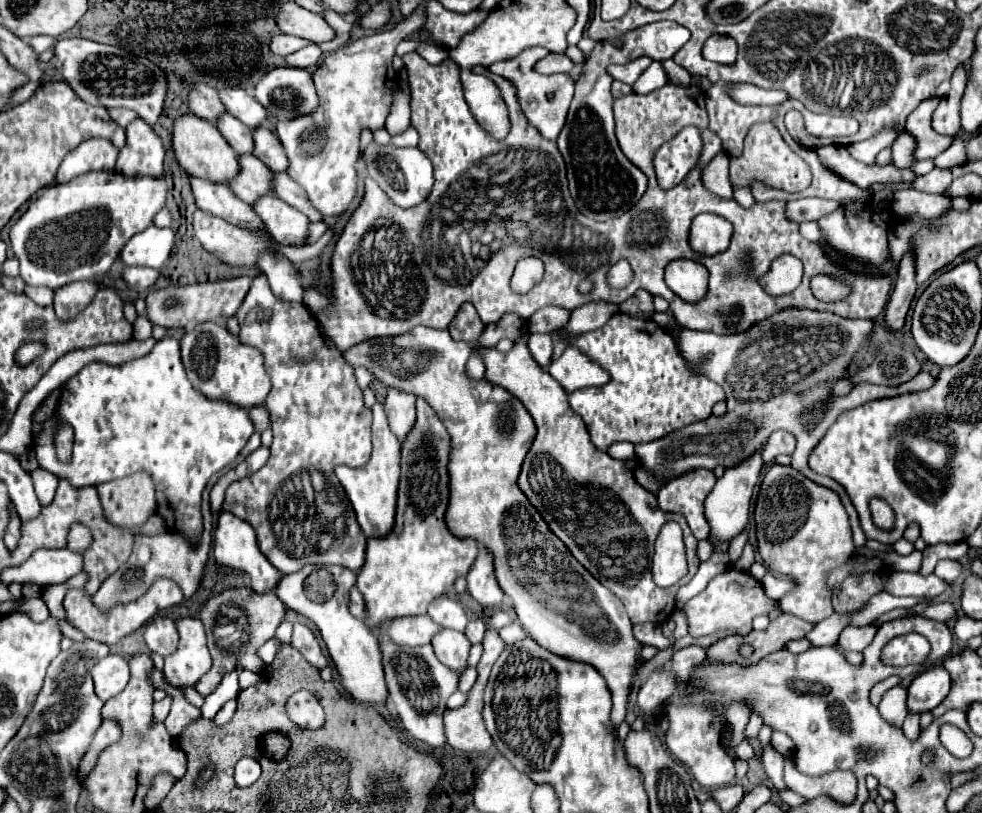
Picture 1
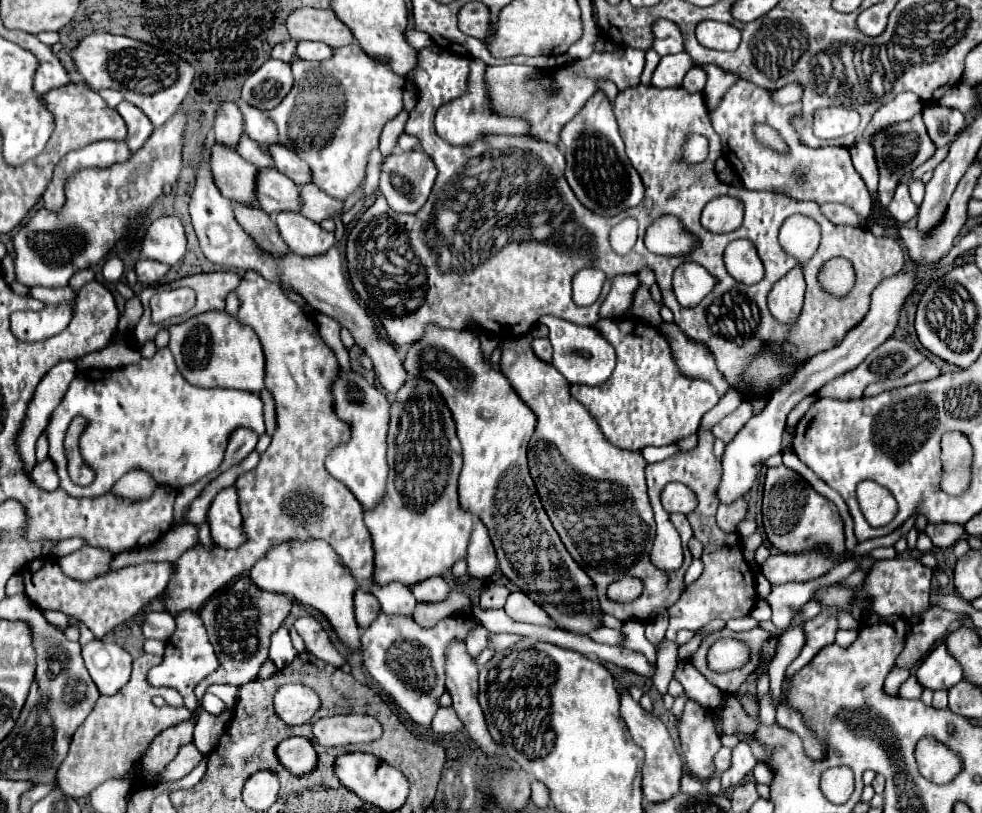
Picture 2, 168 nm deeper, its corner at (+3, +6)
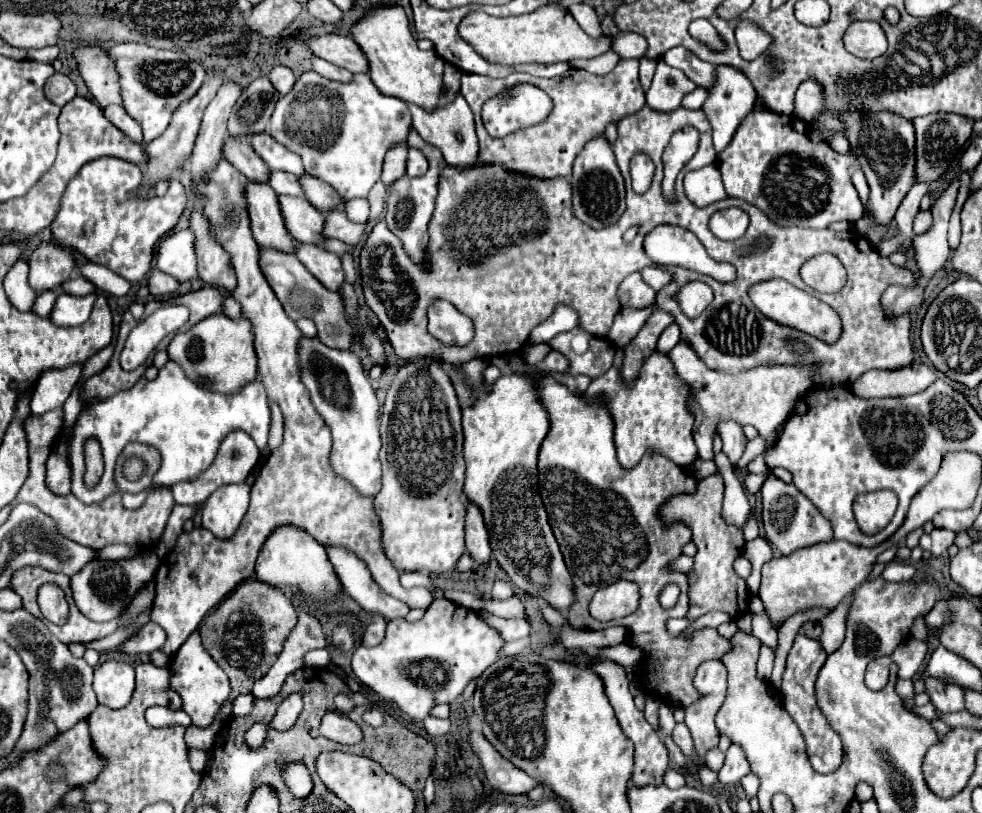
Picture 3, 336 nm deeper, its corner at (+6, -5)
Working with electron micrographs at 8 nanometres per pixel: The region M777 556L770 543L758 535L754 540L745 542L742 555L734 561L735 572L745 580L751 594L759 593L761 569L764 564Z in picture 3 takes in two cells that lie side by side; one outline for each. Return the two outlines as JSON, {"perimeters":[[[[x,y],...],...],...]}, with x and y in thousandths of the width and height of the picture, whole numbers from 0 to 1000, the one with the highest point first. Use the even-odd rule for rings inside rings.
{"perimeters":[[[[772,658],[768,664],[759,667],[756,684],[759,684],[766,695],[764,710],[759,713],[762,726],[765,731],[772,731],[775,717],[775,700],[780,691],[786,689],[791,681],[784,668]]],[[[756,683],[749,686],[745,697],[752,708],[754,708],[757,713],[761,713],[766,704],[766,695],[764,694],[763,689]]]]}

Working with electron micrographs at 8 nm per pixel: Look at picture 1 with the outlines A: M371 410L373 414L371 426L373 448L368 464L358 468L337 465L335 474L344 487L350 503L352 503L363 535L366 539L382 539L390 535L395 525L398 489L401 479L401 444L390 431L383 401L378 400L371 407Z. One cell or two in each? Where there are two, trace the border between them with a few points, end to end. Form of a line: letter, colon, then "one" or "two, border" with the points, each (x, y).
A: one

